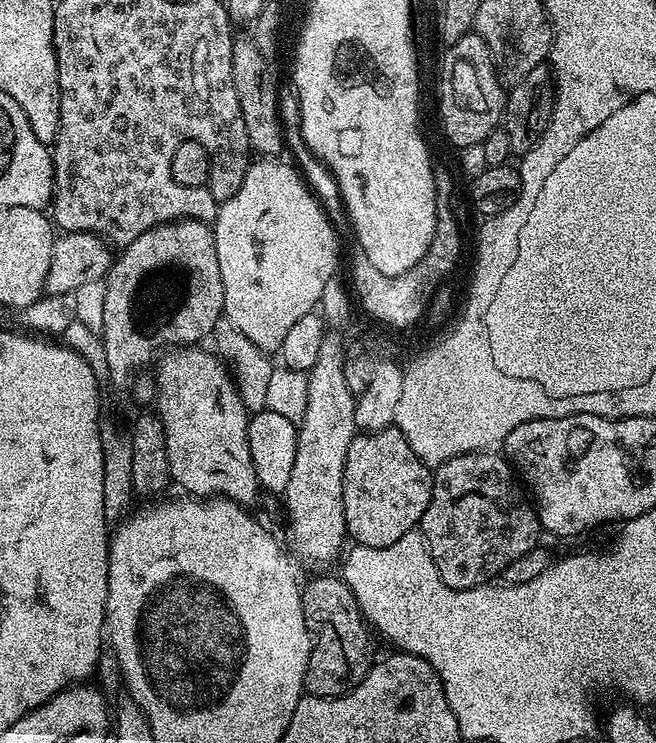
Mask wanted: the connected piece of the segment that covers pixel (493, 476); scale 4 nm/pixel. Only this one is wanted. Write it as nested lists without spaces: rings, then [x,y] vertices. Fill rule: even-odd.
[[[495,451],[491,452],[467,452],[461,456],[455,456],[450,458],[445,464],[439,465],[435,469],[432,478],[432,493],[430,494],[430,502],[426,506],[426,514],[422,514],[420,523],[418,525],[418,531],[421,536],[424,537],[424,541],[428,543],[428,553],[430,558],[434,562],[434,566],[438,570],[440,580],[446,586],[451,588],[479,588],[487,585],[492,580],[499,577],[506,570],[506,566],[510,566],[510,562],[514,562],[514,558],[522,558],[528,555],[533,548],[537,547],[539,536],[542,536],[542,529],[540,527],[540,520],[536,516],[535,507],[530,503],[529,497],[523,496],[520,493],[518,485],[512,481],[512,475],[514,476],[514,469],[507,459],[503,455],[497,454]]]

